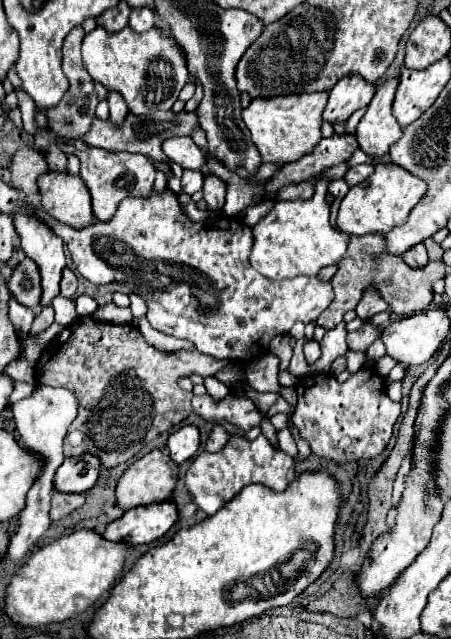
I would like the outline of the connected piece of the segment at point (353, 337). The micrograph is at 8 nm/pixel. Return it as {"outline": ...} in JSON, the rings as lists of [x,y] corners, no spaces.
{"outline":[[[363,323],[363,327],[359,327],[357,331],[351,331],[347,335],[347,345],[351,351],[367,351],[367,347],[379,337],[379,329],[371,323]]]}

